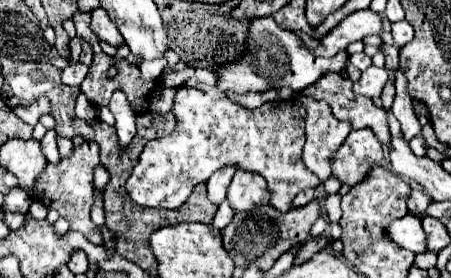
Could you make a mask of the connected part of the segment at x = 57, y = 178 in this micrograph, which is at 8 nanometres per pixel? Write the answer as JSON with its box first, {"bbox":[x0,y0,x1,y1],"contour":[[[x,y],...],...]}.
{"bbox":[36,142,102,244],"contour":[[[84,142],[82,146],[76,146],[70,158],[62,158],[58,166],[48,164],[46,172],[40,176],[36,190],[38,190],[38,200],[46,208],[56,208],[62,218],[70,222],[70,230],[82,232],[92,244],[102,244],[102,232],[100,228],[88,218],[88,206],[94,202],[94,168],[100,164],[100,146],[96,142]]]}

